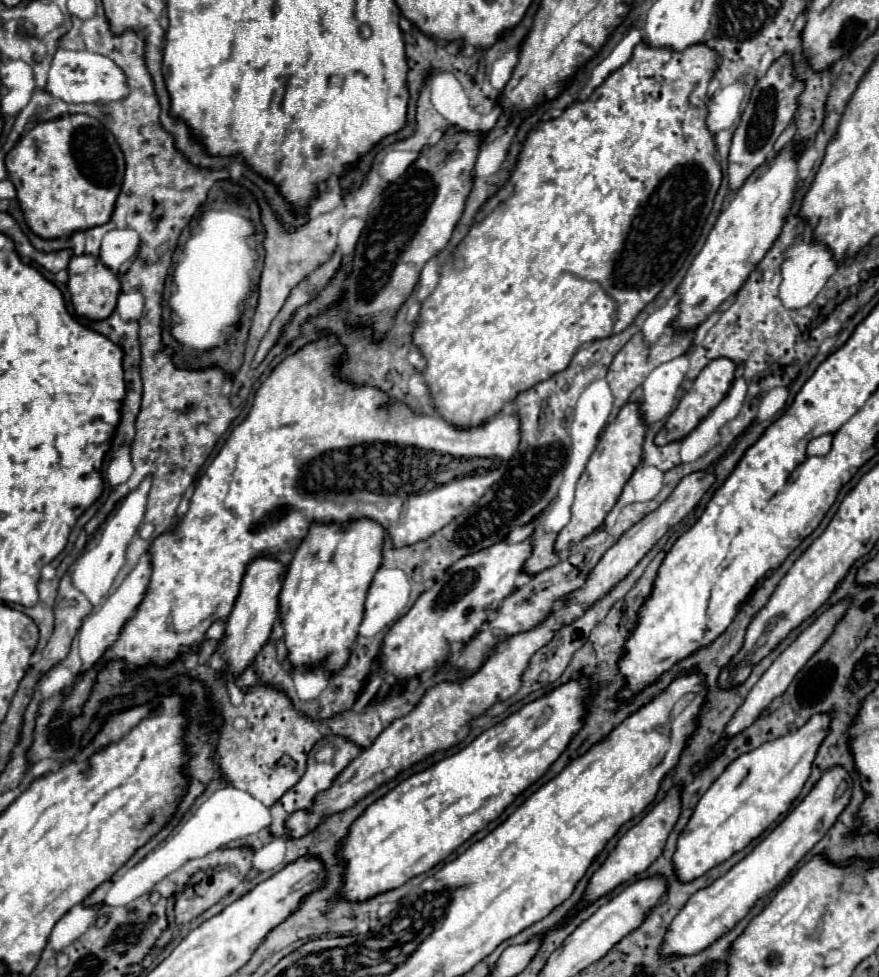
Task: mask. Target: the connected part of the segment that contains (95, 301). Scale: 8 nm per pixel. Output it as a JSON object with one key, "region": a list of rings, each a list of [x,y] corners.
{"region":[[[83,254],[83,256],[73,256],[69,262],[69,282],[67,288],[71,292],[71,304],[75,308],[75,312],[87,320],[105,320],[111,316],[111,312],[115,310],[117,298],[121,294],[121,282],[119,276],[115,272],[111,272],[99,258],[91,256],[91,254]]]}

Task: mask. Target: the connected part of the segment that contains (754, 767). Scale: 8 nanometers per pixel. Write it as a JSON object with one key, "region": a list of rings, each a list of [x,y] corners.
{"region":[[[817,714],[817,718],[811,718],[799,730],[737,756],[701,796],[687,826],[679,834],[677,850],[671,858],[675,878],[687,884],[703,876],[707,870],[719,866],[735,852],[749,846],[781,814],[785,814],[807,782],[815,752],[827,732],[829,718],[825,718],[825,714]]]}

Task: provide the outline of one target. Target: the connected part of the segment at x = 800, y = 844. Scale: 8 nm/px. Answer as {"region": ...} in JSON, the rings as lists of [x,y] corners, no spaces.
{"region":[[[835,766],[827,770],[821,780],[813,786],[809,796],[791,810],[791,814],[765,838],[761,840],[741,862],[737,862],[727,874],[717,878],[707,888],[695,892],[683,910],[673,918],[667,928],[659,954],[661,956],[693,956],[711,946],[721,934],[729,932],[739,920],[743,920],[757,898],[775,890],[787,874],[797,866],[797,862],[823,838],[823,834],[833,826],[837,816],[849,804],[851,780],[843,768]]]}

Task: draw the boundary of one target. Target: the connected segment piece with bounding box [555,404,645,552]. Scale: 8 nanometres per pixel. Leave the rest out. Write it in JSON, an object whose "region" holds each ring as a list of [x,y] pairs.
{"region":[[[625,404],[617,418],[605,428],[603,436],[597,442],[595,452],[591,454],[585,472],[581,474],[577,482],[575,502],[571,506],[571,520],[569,524],[559,532],[555,540],[555,552],[565,552],[571,546],[579,544],[585,536],[593,534],[605,520],[605,516],[611,512],[615,502],[621,496],[621,490],[629,476],[633,474],[635,466],[641,462],[643,454],[643,438],[645,438],[645,426],[641,426],[641,416],[637,414],[637,404]]]}

